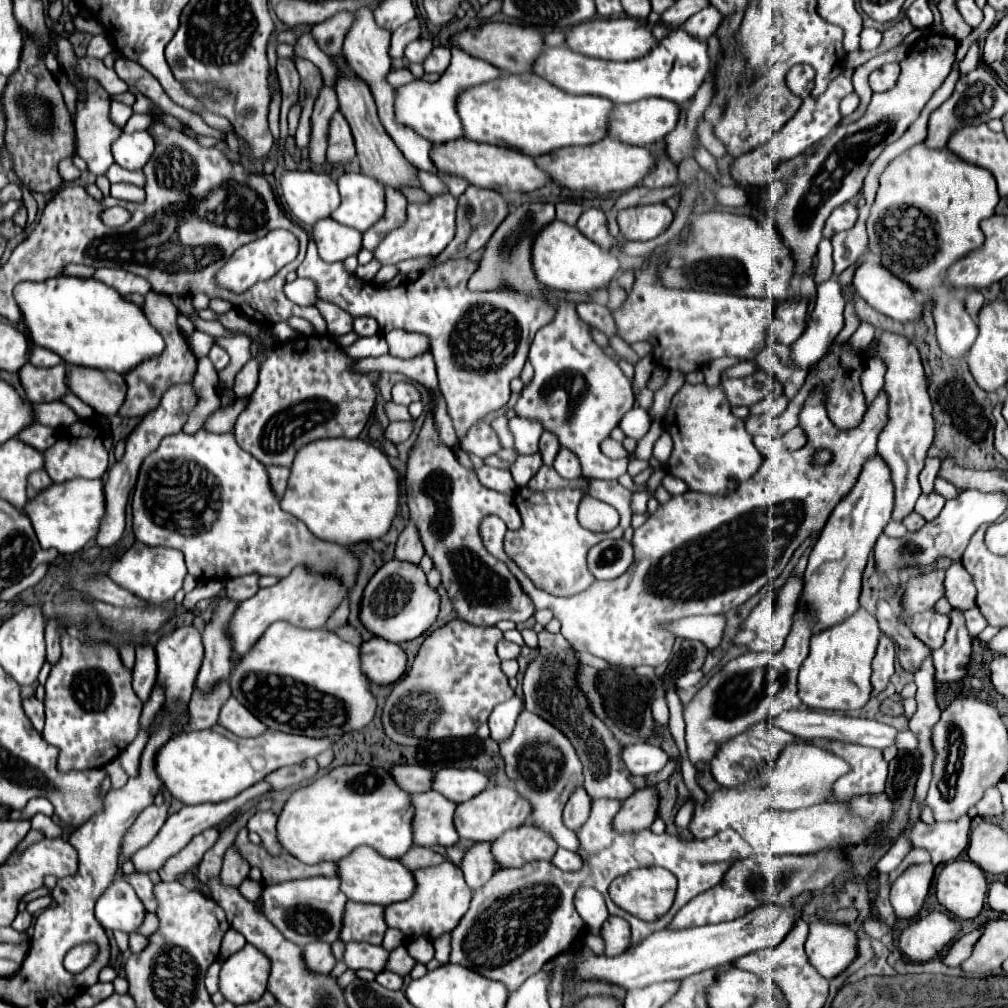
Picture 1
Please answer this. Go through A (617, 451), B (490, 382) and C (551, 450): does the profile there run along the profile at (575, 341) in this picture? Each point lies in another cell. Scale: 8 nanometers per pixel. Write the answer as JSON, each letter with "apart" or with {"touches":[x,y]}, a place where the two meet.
{"A":{"touches":[607,455]},"B":{"touches":[549,323]},"C":{"touches":[556,435]}}

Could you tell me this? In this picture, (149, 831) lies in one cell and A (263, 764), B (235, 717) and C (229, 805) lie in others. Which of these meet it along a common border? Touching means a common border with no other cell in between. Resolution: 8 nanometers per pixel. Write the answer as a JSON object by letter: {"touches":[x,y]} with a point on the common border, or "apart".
{"A":{"touches":[168,792]},"B":"apart","C":{"touches":[151,839]}}

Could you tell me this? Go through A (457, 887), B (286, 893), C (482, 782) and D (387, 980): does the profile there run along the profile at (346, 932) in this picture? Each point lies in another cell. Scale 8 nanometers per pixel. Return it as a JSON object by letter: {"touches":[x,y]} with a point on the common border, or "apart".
{"A":{"touches":[384,918]},"B":{"touches":[342,920]},"C":"apart","D":"apart"}

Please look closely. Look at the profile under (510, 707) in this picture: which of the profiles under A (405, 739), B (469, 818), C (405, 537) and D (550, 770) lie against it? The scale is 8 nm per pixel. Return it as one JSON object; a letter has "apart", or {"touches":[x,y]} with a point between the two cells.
{"A":{"touches":[497,705]},"B":"apart","C":"apart","D":{"touches":[513,729]}}

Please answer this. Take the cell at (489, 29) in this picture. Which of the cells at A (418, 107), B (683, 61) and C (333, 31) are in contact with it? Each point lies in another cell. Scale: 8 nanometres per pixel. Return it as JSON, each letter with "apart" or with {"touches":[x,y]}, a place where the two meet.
{"A":{"touches":[478,57]},"B":{"touches":[539,53]},"C":"apart"}

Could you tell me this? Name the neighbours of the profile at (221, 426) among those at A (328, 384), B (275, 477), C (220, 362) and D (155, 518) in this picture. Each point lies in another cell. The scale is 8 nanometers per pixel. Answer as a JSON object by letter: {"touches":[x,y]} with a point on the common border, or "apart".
{"A":{"touches":[240,413]},"B":"apart","C":"apart","D":{"touches":[217,433]}}

